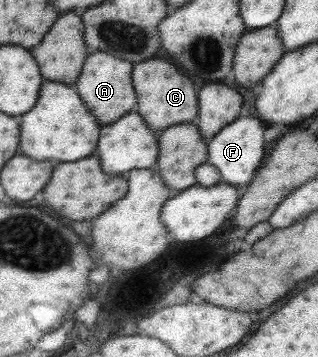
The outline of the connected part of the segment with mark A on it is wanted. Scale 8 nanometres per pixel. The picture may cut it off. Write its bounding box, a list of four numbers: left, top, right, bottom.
[76,52,138,126]

